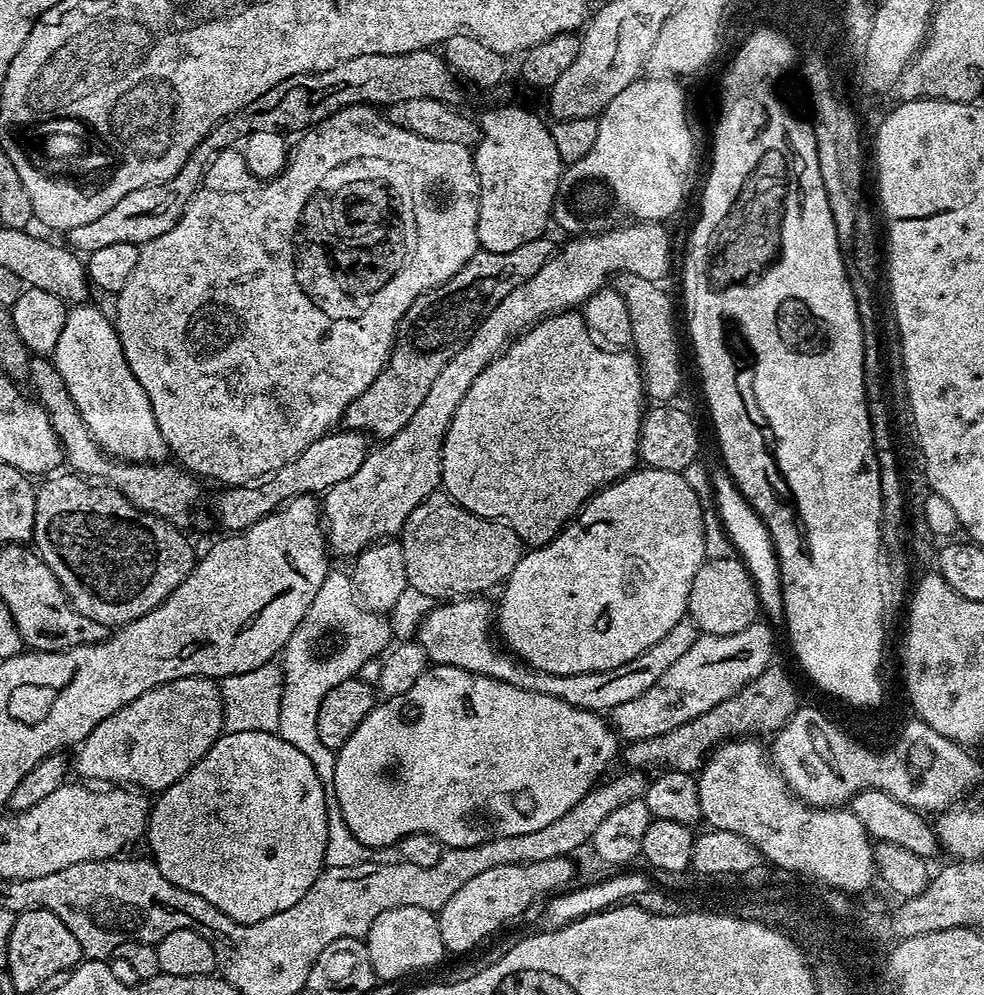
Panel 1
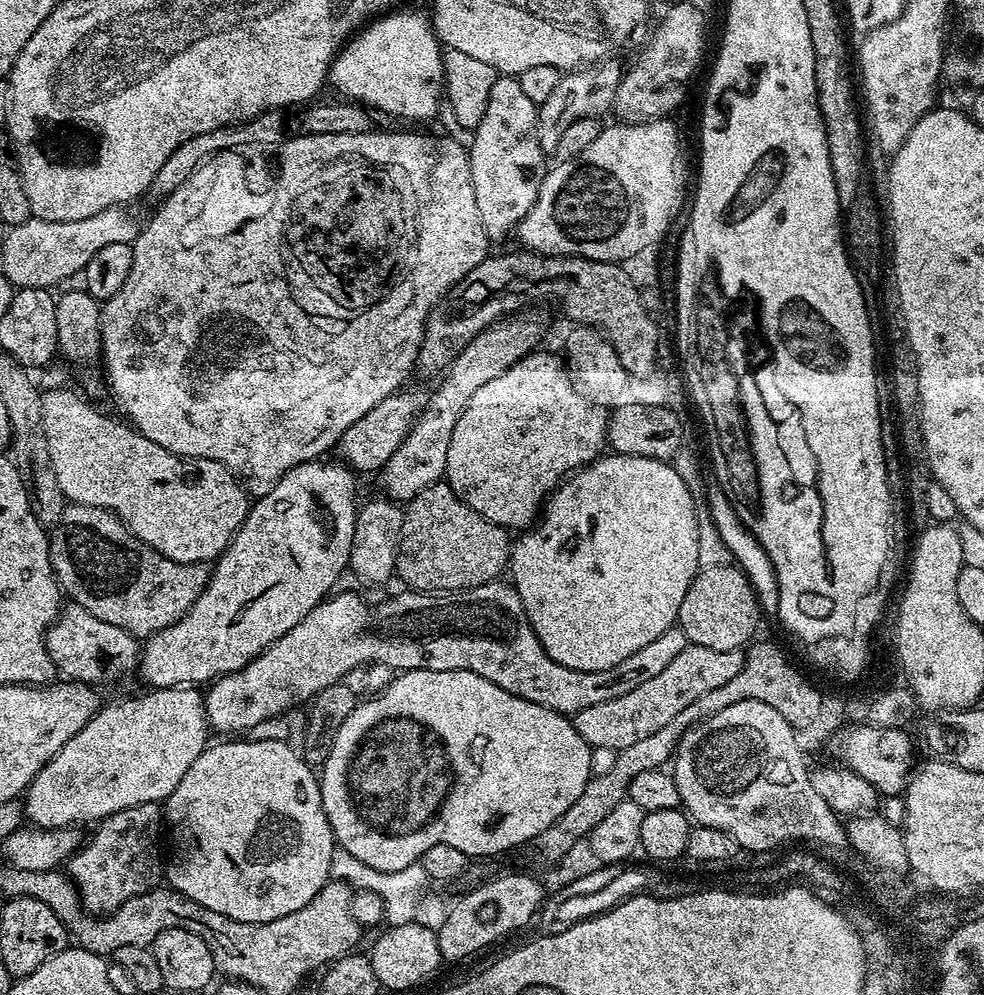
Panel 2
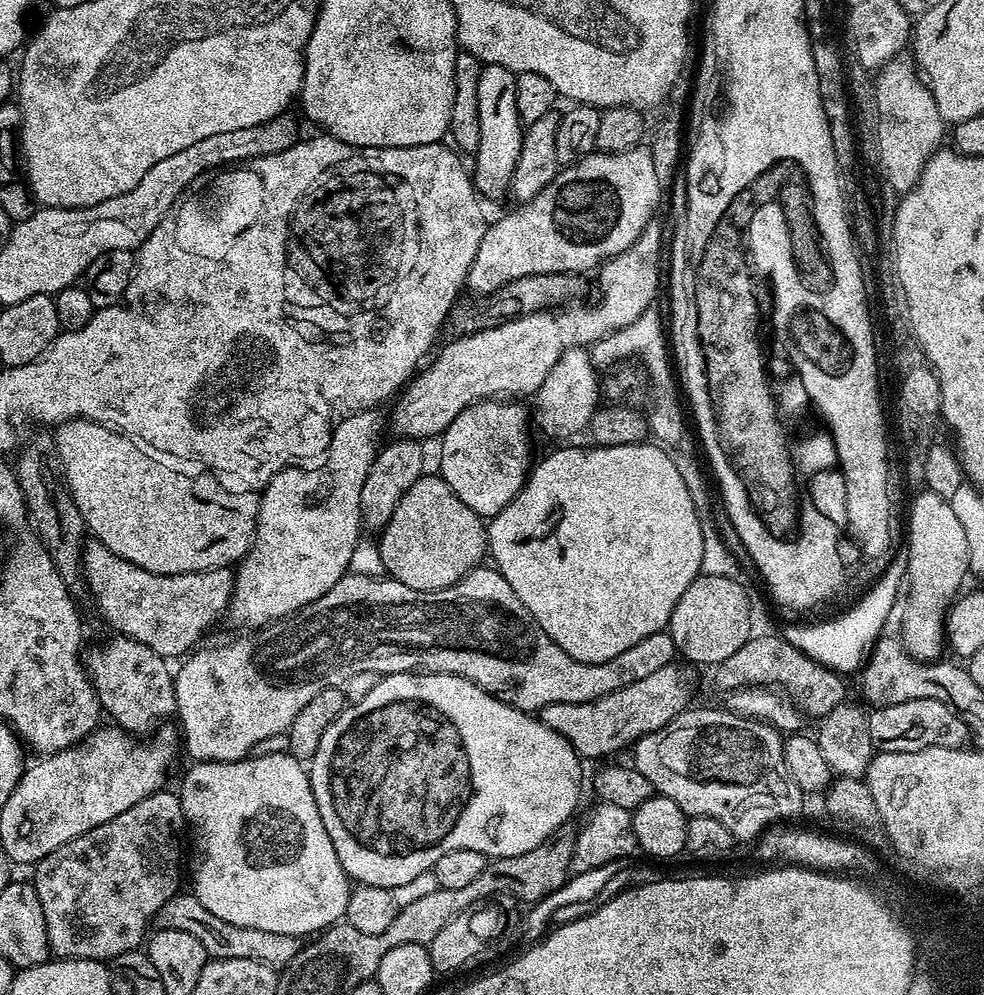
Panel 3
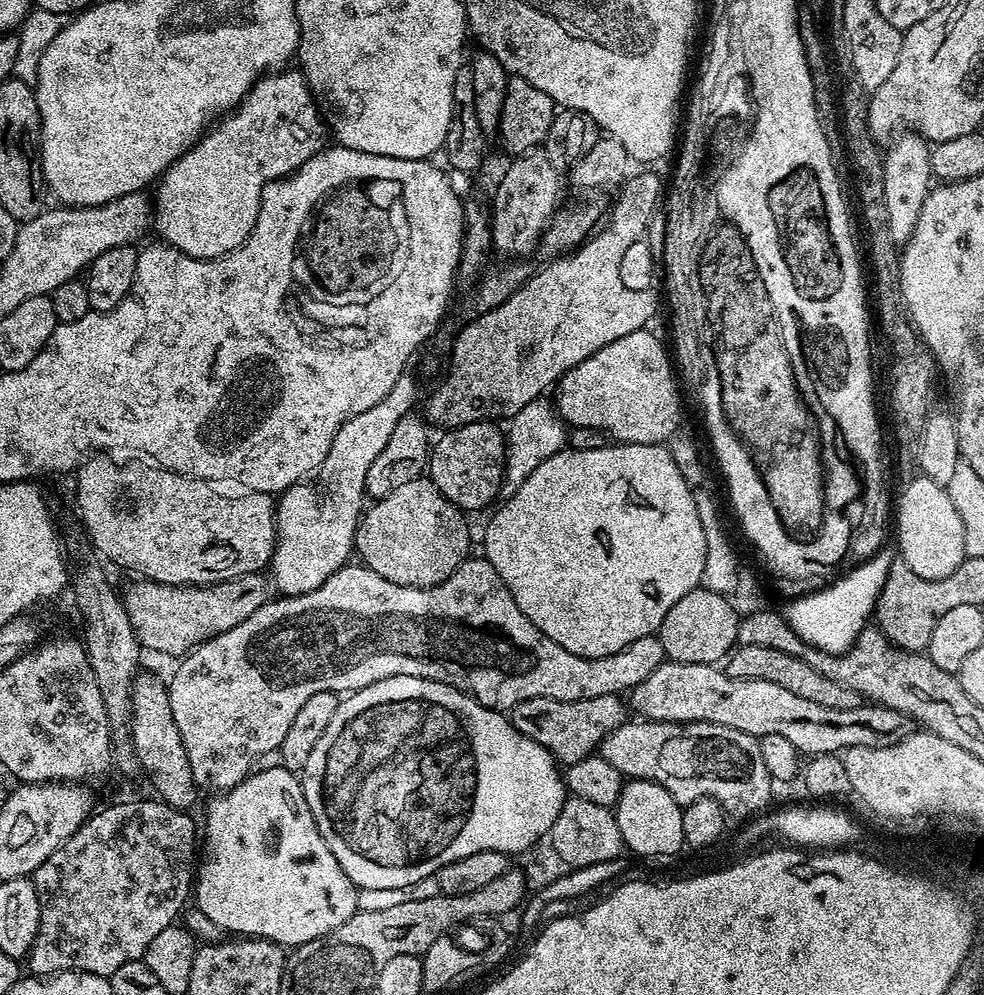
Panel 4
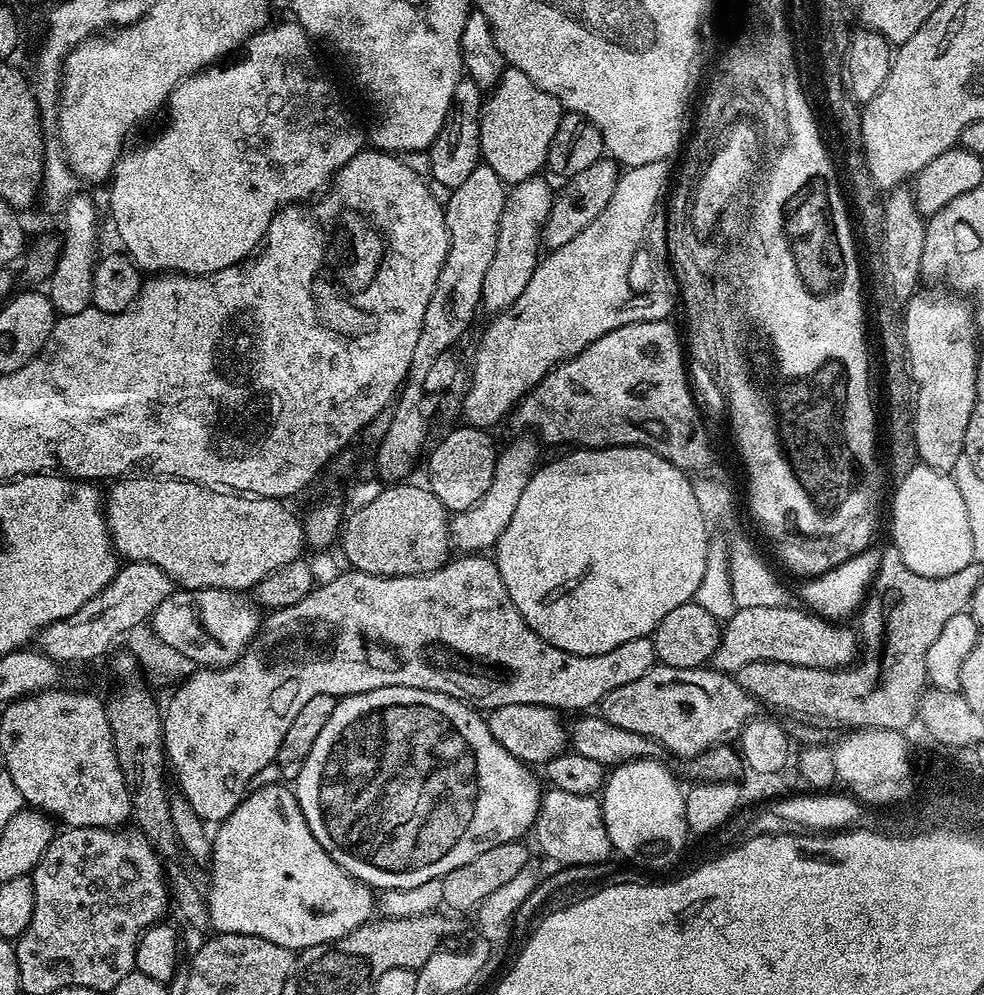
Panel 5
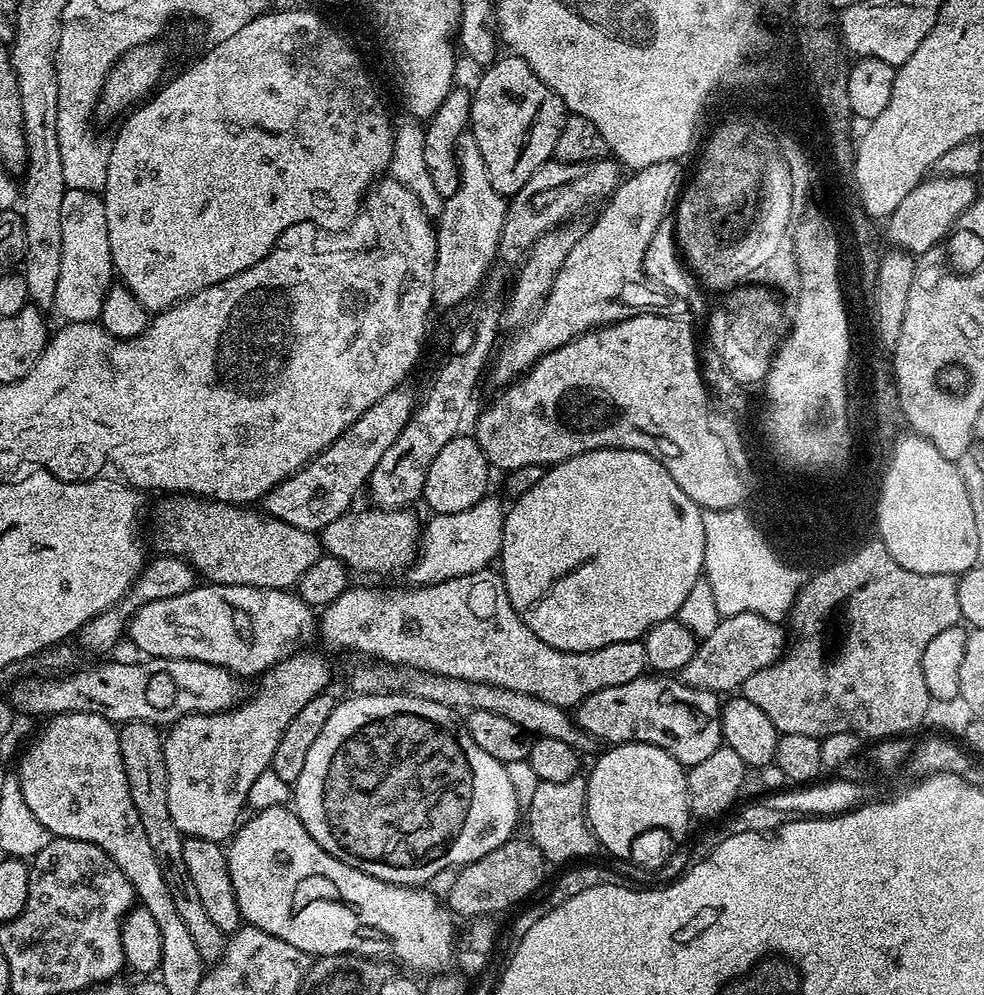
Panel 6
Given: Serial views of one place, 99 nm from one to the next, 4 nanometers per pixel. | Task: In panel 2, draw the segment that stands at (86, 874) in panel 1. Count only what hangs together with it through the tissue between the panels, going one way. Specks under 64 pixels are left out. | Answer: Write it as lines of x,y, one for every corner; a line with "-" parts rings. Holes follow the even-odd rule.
12,867
10,870
10,890
6,890
6,898
14,896
29,896
38,898
38,902
46,902
54,914
64,923
73,937
78,939
79,947
99,952
101,954
115,954
122,946
138,946
143,944
150,946
162,930
174,930
180,926
180,916
182,916
182,893
178,892
178,898
172,898
172,906
168,902
168,918
166,912
158,914
160,908
164,908
164,900
160,902
158,896
172,896
174,894
164,894
164,886
157,886
151,892
144,892
141,896
130,898
121,908
115,909
111,914
105,915
104,920
95,920
86,911
82,903
80,889
72,883
71,879
63,871
53,870
22,870
-
85,912
85,913
84,913
-
178,912
178,914
176,914
-
178,916
178,918
176,918
-
178,920
178,922
176,922

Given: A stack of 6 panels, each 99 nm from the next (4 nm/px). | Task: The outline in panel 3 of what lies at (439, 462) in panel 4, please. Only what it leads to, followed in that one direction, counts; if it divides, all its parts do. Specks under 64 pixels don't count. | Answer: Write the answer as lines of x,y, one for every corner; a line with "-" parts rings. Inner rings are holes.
504,398
478,400
450,422
442,437
438,474
482,518
500,513
528,479
534,460
528,441
530,412
520,404

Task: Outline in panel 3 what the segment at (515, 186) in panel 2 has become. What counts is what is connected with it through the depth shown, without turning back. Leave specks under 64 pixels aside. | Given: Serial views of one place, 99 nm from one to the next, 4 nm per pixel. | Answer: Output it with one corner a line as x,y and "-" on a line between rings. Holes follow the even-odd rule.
484,64
478,78
478,122
482,126
482,138
478,138
478,150
474,153
474,183
481,197
500,196
509,191
514,166
522,150
524,128
518,118
516,106
516,73
506,66

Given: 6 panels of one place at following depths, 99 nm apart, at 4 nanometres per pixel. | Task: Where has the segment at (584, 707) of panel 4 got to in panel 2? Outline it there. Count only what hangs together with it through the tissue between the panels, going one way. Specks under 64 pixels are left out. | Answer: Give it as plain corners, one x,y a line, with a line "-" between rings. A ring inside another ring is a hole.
689,644
662,674
654,674
654,678
642,682
642,686
634,686
626,694
618,698
610,698
610,702
598,702
594,706
586,706
586,710
575,713
571,717
572,725
582,734
589,748
612,748
619,750
626,746
634,746
638,738
646,738
650,734
662,730
674,714
686,710
694,698
702,698
710,690
718,690
725,682
730,682
738,670
742,670
745,653
740,650
706,650
706,646

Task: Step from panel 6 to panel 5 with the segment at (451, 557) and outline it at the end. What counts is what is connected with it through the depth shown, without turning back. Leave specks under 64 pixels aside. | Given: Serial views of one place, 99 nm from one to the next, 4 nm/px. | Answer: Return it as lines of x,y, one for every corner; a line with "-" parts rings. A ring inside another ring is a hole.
516,440
513,444
499,449
494,466
494,478
490,478
486,494
482,494
482,498
478,498
474,506
470,506
465,512
455,513
449,519
448,535
453,549
460,548
456,550
464,554
484,554
495,549
502,530
506,530
518,506
518,498
522,498
522,490
526,490
526,482
538,467
537,441
532,440

